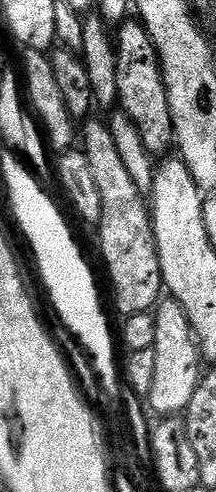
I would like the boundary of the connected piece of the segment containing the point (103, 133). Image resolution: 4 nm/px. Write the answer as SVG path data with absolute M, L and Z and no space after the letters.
M87 121L83 130L81 127L80 149L88 156L96 188L100 188L102 221L97 223L96 230L102 241L102 258L114 285L114 302L118 305L119 315L145 314L157 307L164 294L152 214L147 199L136 188L120 151L116 149L109 125L105 121L94 121Z

